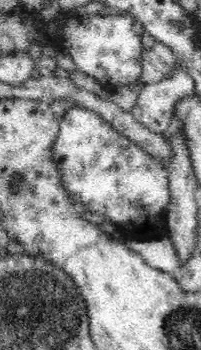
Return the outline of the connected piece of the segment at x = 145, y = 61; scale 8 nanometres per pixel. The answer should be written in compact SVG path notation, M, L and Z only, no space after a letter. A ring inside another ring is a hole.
M161 42L148 50L143 50L141 81L145 84L158 84L175 70L177 62L172 49Z

